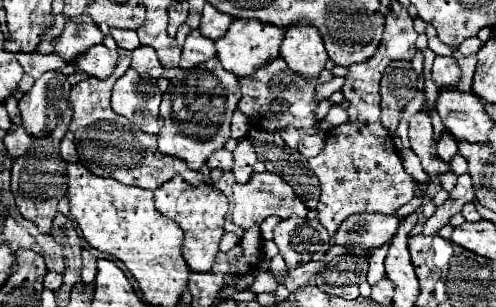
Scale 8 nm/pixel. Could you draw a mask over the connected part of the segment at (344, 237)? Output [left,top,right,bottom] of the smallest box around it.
[335,213,399,249]

